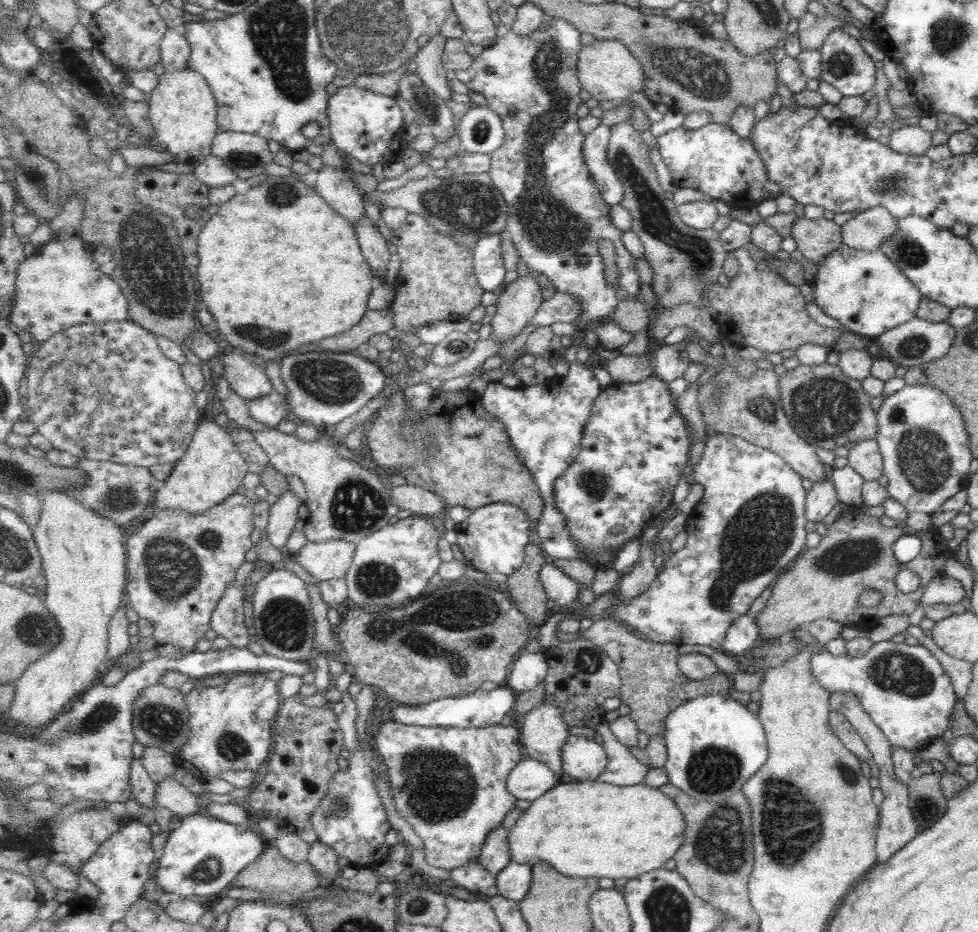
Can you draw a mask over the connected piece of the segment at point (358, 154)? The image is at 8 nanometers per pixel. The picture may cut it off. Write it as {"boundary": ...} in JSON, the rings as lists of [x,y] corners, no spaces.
{"boundary":[[[356,84],[337,88],[335,94],[330,96],[327,108],[332,143],[363,164],[375,166],[379,162],[385,162],[393,140],[403,138],[406,127],[404,114],[397,100],[391,96],[371,92]]]}

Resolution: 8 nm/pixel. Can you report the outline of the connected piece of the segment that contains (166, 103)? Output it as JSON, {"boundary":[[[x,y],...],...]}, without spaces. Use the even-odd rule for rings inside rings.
{"boundary":[[[185,69],[175,73],[166,73],[159,78],[157,89],[150,94],[150,121],[155,126],[155,143],[161,144],[164,150],[174,156],[174,162],[179,164],[189,164],[196,168],[212,154],[212,147],[215,138],[218,136],[217,130],[221,127],[218,124],[219,104],[215,99],[214,90],[211,89],[205,77],[197,70]]]}

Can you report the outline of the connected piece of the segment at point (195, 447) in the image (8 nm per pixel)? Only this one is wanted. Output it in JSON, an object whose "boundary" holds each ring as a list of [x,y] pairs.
{"boundary":[[[203,418],[201,423],[199,423],[198,430],[195,431],[189,450],[178,460],[172,473],[158,490],[155,505],[152,506],[149,514],[157,512],[157,510],[162,511],[163,509],[183,509],[189,511],[191,514],[201,514],[209,511],[229,499],[231,495],[237,492],[239,486],[243,487],[243,478],[247,476],[247,472],[249,471],[250,465],[243,458],[242,452],[239,452],[230,432],[227,432],[225,427],[216,424],[214,419]]]}

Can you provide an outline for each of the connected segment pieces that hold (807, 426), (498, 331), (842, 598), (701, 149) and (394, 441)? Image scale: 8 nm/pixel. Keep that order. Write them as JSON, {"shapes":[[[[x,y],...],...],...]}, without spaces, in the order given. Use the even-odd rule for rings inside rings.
{"shapes":[[[[823,363],[815,366],[799,364],[787,369],[779,376],[778,391],[781,392],[781,407],[789,419],[794,431],[812,447],[819,446],[825,450],[833,450],[843,446],[845,442],[859,442],[875,438],[877,419],[875,412],[869,407],[870,396],[863,392],[859,380],[853,380],[841,372],[837,365]]],[[[537,276],[517,277],[498,295],[497,312],[489,319],[491,337],[502,342],[513,342],[517,334],[532,324],[543,303]]],[[[855,510],[841,513],[826,526],[825,535],[821,536],[817,546],[804,549],[796,563],[772,585],[763,610],[754,617],[758,624],[758,638],[784,637],[790,630],[805,627],[817,618],[829,618],[842,626],[853,625],[869,630],[887,616],[909,615],[913,604],[911,594],[895,590],[894,579],[899,570],[906,569],[919,576],[920,587],[924,589],[931,578],[946,576],[944,564],[952,557],[953,552],[947,548],[946,540],[932,524],[925,531],[908,531],[883,526],[878,518],[855,514]],[[907,533],[919,537],[921,549],[914,560],[899,563],[893,557],[892,546],[899,536]],[[866,590],[881,593],[882,599],[875,608],[865,608],[857,602],[857,597]]],[[[711,122],[706,125],[698,130],[681,126],[657,138],[661,158],[669,168],[675,187],[701,190],[713,199],[723,200],[729,207],[741,209],[747,208],[749,202],[755,204],[762,203],[763,200],[775,200],[777,195],[782,194],[781,185],[769,179],[763,160],[749,137],[739,137],[739,134],[726,124]]],[[[482,387],[434,393],[427,409],[420,414],[418,422],[413,427],[416,430],[413,436],[404,441],[399,434],[401,434],[401,422],[403,422],[405,410],[407,410],[407,400],[402,390],[388,400],[364,431],[370,454],[379,464],[380,471],[392,474],[401,472],[409,484],[428,488],[442,497],[447,507],[463,506],[473,510],[493,503],[509,503],[519,505],[519,508],[522,508],[532,520],[541,518],[545,508],[542,491],[530,468],[523,463],[518,456],[518,450],[514,448],[514,444],[511,444],[510,433],[507,432],[505,424],[483,406]],[[425,435],[435,435],[440,448],[430,450],[424,442]]]]}

